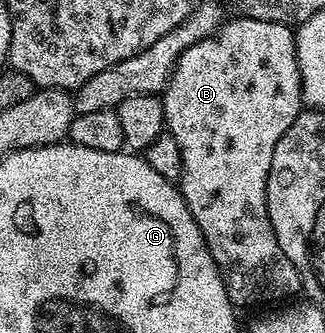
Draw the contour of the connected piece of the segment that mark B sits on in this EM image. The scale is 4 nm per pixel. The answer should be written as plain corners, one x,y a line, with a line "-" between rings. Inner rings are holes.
248,17
236,18
230,23
229,20
222,22
213,34
199,40
195,45
191,45
179,56
176,65
173,66
173,72
169,75
169,82
165,84
161,104
165,110
165,125
168,134
173,135
175,141
179,141
179,153
183,153
183,171
179,180
181,195
191,209
191,217
195,217
195,221
203,233
207,249
219,269
221,280
225,282
229,299
233,302
234,308
242,309
241,307
257,307
260,303
281,305
300,296
303,291
301,278
295,265
291,265
287,253
283,253
283,249
279,249
279,241
275,237
275,229
271,229
271,221
267,213
267,177
271,173
271,153
275,153
275,145
279,145
279,137
283,137
283,133
287,133
287,129
301,114
303,104
301,102
301,74
297,60
297,36
294,28
287,23

